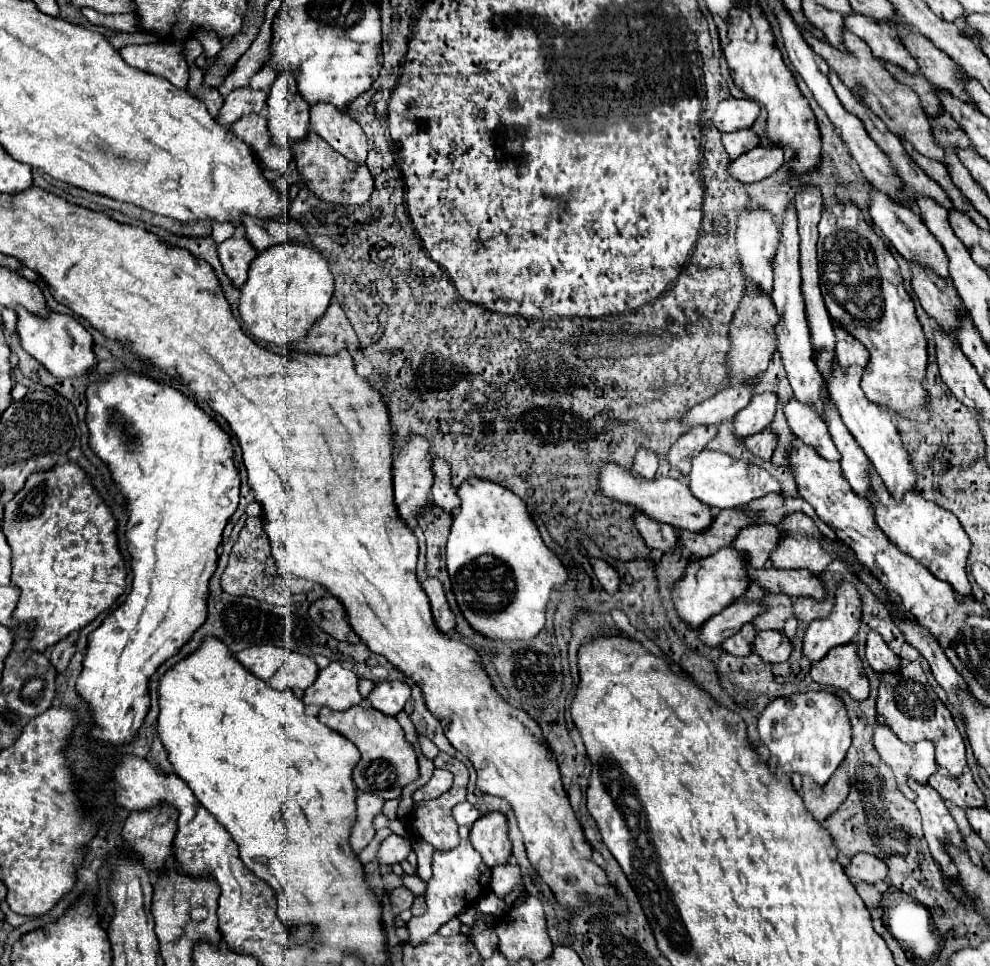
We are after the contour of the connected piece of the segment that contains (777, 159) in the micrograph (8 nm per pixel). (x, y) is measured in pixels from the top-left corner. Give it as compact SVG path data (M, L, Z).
M756 147L730 163L728 171L742 183L754 183L770 177L784 165L784 151L780 147Z

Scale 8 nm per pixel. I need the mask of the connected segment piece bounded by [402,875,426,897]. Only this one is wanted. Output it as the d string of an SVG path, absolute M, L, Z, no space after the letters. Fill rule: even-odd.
M404 875L402 877L402 883L404 885L408 885L412 891L414 891L414 895L418 897L418 895L424 895L424 889L426 889L426 883L420 879L420 877L410 877L410 875Z

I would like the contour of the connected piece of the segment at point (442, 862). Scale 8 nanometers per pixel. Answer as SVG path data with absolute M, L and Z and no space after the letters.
M468 839L460 841L456 849L450 851L434 851L432 855L432 879L428 881L428 891L426 891L426 913L422 917L412 917L408 921L408 933L410 933L410 943L412 941L424 941L432 933L436 933L444 923L448 923L452 917L460 913L460 903L466 901L466 895L476 895L476 887L488 885L490 883L490 867L484 865L480 853L472 847Z

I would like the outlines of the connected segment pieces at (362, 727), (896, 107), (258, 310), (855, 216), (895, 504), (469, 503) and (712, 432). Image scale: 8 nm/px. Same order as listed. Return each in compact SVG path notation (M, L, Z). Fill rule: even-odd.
M356 705L348 711L332 711L328 707L322 707L318 713L318 719L328 725L330 729L338 731L346 739L350 739L362 753L360 763L354 769L354 783L360 791L376 793L384 799L398 799L402 789L418 779L418 763L416 753L410 747L410 743L404 739L404 731L396 717L388 717L372 707Z
M846 31L844 33L844 43L848 47L848 53L842 53L838 49L834 49L828 41L818 41L816 37L808 37L806 33L802 33L806 43L828 63L828 67L838 73L840 81L852 89L852 91L862 91L864 101L870 105L870 109L886 123L888 131L894 133L896 137L906 137L906 141L912 143L912 147L922 153L928 159L940 161L944 163L944 153L948 149L944 149L942 145L936 145L934 137L932 137L932 127L930 127L930 119L924 113L924 107L920 105L920 97L916 97L916 93L912 93L912 89L908 89L906 85L900 85L898 81L892 81L892 75L884 69L884 63L876 57L872 57L868 45L856 37L854 33Z
M300 243L274 245L258 253L248 271L248 281L240 287L240 317L246 331L256 339L276 349L286 349L290 343L302 341L318 317L330 305L334 277L322 253Z
M828 197L824 201L818 233L820 289L826 309L836 321L836 359L840 367L864 367L862 391L870 401L890 407L910 421L926 423L930 417L924 407L926 391L922 379L926 375L928 341L914 313L914 303L904 289L896 259L852 201ZM866 349L870 351L870 361Z
M872 471L872 501L876 501L876 523L886 533L886 537L900 547L906 555L918 559L924 567L932 571L938 579L952 585L956 593L956 601L962 601L964 597L972 595L972 587L966 575L966 559L970 553L970 539L966 531L962 529L956 515L936 507L936 503L930 503L922 499L918 493L904 493L902 501L896 501L888 489L884 489L884 483L880 481L878 473Z
M472 477L464 481L458 495L462 505L450 529L446 563L464 617L476 631L492 639L534 639L546 623L550 593L568 577L566 567L544 545L524 501L510 489Z
M700 427L700 429L690 429L688 433L684 433L670 449L668 453L668 461L672 467L680 469L684 475L688 475L690 469L690 461L692 457L696 457L696 453L700 453L708 441L712 441L718 433L716 429L708 429L708 427Z

